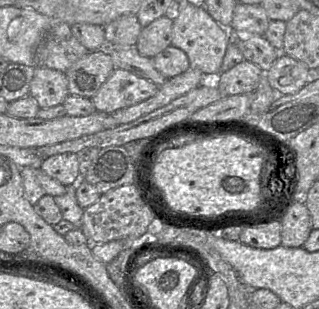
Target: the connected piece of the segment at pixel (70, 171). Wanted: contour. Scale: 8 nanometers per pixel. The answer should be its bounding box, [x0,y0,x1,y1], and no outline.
[40,153,80,187]

